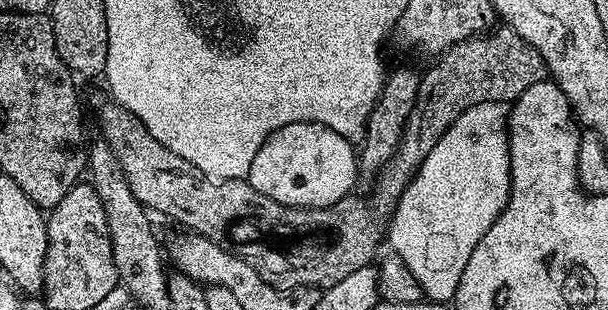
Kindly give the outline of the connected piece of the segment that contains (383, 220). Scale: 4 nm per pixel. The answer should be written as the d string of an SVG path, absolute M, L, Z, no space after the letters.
M504 24L456 42L434 62L437 63L429 71L421 74L417 99L405 121L401 142L372 183L373 195L366 206L358 196L344 198L330 206L284 206L271 200L271 196L263 196L263 192L255 192L247 180L208 178L199 168L175 156L171 148L159 144L130 110L112 100L106 100L101 106L99 134L114 150L131 192L147 211L154 215L166 214L186 231L210 238L251 264L267 284L279 290L328 288L378 257L377 245L380 242L382 245L397 201L423 164L427 152L439 144L445 130L455 124L459 115L476 102L512 104L540 87L537 85L547 78L543 56L539 56L519 32Z

